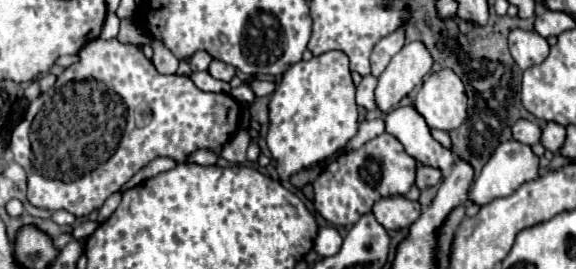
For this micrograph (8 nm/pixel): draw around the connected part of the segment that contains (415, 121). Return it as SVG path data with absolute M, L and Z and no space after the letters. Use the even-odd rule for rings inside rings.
M403 106L389 112L385 116L385 128L423 166L439 168L443 174L447 174L455 164L451 150L443 148L431 136L427 122L423 120L423 116L419 116L419 112L415 112L413 106Z

